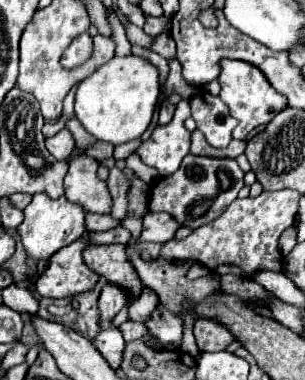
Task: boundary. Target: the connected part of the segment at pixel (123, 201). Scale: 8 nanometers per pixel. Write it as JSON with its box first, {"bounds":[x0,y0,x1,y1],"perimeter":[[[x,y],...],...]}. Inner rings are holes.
{"bounds":[107,167,129,219],"perimeter":[[[113,167],[107,179],[107,187],[109,193],[113,197],[113,209],[111,209],[111,217],[113,219],[123,219],[127,215],[127,189],[129,189],[129,181],[125,179],[123,171]]]}

